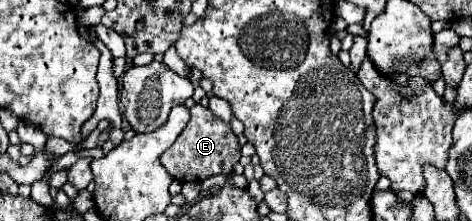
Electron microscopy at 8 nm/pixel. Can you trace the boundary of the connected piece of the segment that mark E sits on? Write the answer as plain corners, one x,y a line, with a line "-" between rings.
195,104
191,108
191,120
181,132
177,142
161,156
161,164
177,182
203,182
209,176
231,174
233,166
241,158
241,144
231,132
231,126
217,118
208,107

